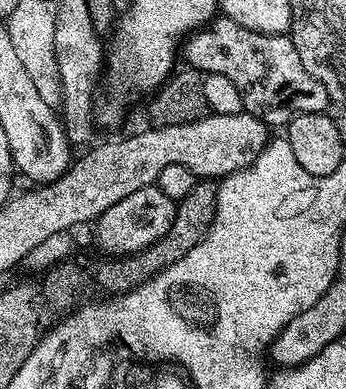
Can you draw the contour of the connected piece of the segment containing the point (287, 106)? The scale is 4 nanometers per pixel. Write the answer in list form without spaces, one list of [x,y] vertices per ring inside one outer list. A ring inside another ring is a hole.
[[[219,16],[202,30],[190,35],[182,43],[181,54],[182,57],[187,57],[186,65],[202,75],[226,76],[237,87],[237,92],[241,92],[244,111],[255,118],[260,118],[268,127],[286,127],[288,122],[292,122],[302,114],[324,113],[329,105],[325,88],[321,88],[321,84],[317,84],[317,80],[313,80],[309,72],[305,72],[305,64],[301,64],[301,56],[297,56],[297,48],[287,34],[249,32],[249,28],[241,28],[241,24],[233,24],[233,20]]]

